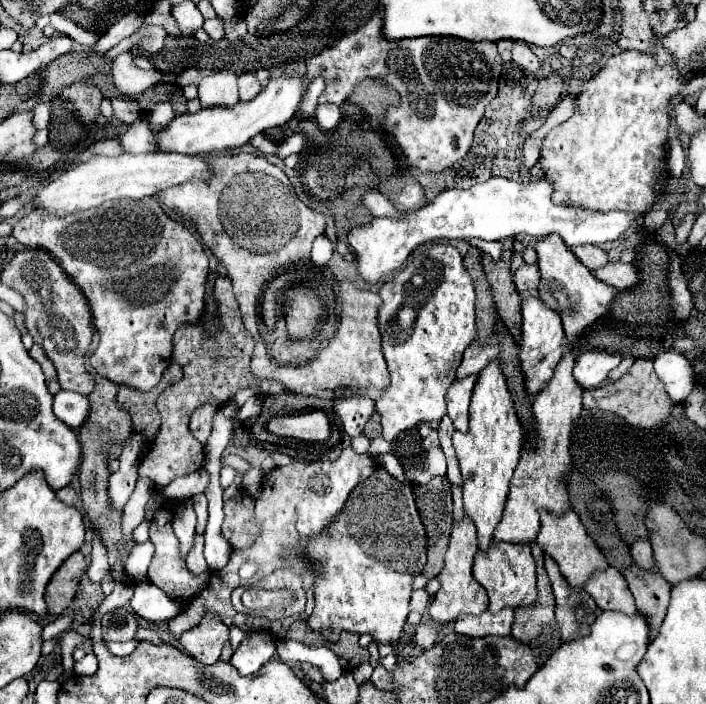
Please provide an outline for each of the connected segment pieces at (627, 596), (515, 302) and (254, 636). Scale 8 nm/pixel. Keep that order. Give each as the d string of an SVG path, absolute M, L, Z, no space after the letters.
M614 566L594 572L584 582L584 590L596 600L600 610L620 610L624 614L636 614L632 592L620 570Z
M504 252L500 262L484 258L484 272L490 282L490 290L494 294L498 316L508 328L508 332L512 334L514 342L520 346L522 344L522 330L520 330L522 312L520 312L520 296L512 282L510 258L512 258L512 252Z
M254 630L246 632L229 662L236 670L240 670L240 674L254 674L262 664L272 660L274 652L276 638L268 630Z

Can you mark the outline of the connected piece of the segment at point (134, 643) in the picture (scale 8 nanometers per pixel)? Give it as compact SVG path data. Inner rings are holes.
M128 640L128 642L106 642L106 648L110 650L110 654L116 656L128 656L138 648L140 640Z

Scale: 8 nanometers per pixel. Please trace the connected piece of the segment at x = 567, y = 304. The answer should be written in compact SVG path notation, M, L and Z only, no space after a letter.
M548 234L542 240L536 242L536 254L538 254L538 268L540 268L540 298L552 306L554 310L560 312L562 316L562 326L568 338L568 344L574 346L574 338L586 330L594 320L602 318L616 294L616 290L602 280L594 278L592 272L572 254L572 250L560 240L556 234Z

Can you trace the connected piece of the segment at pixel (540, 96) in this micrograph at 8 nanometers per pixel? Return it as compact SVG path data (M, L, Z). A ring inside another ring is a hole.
M550 74L548 78L542 78L538 84L538 90L534 94L534 106L532 115L535 115L542 108L554 108L562 98L562 76Z

